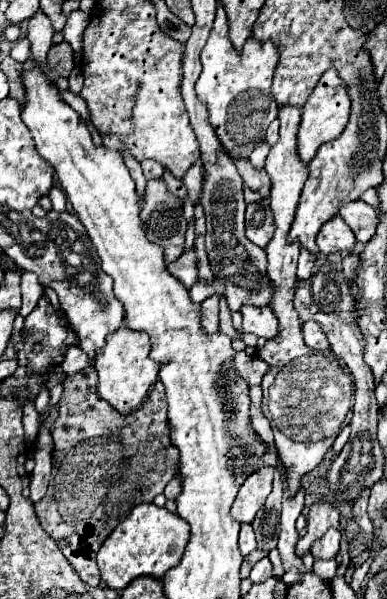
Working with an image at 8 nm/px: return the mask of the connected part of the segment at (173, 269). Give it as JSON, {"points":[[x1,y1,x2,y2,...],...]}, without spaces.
{"points":[[189,248,179,260,169,264,167,270,175,278,179,278,185,284,185,288,189,288,189,286,193,286,197,282,197,262,199,260,197,260,197,254,195,254,195,248]]}

